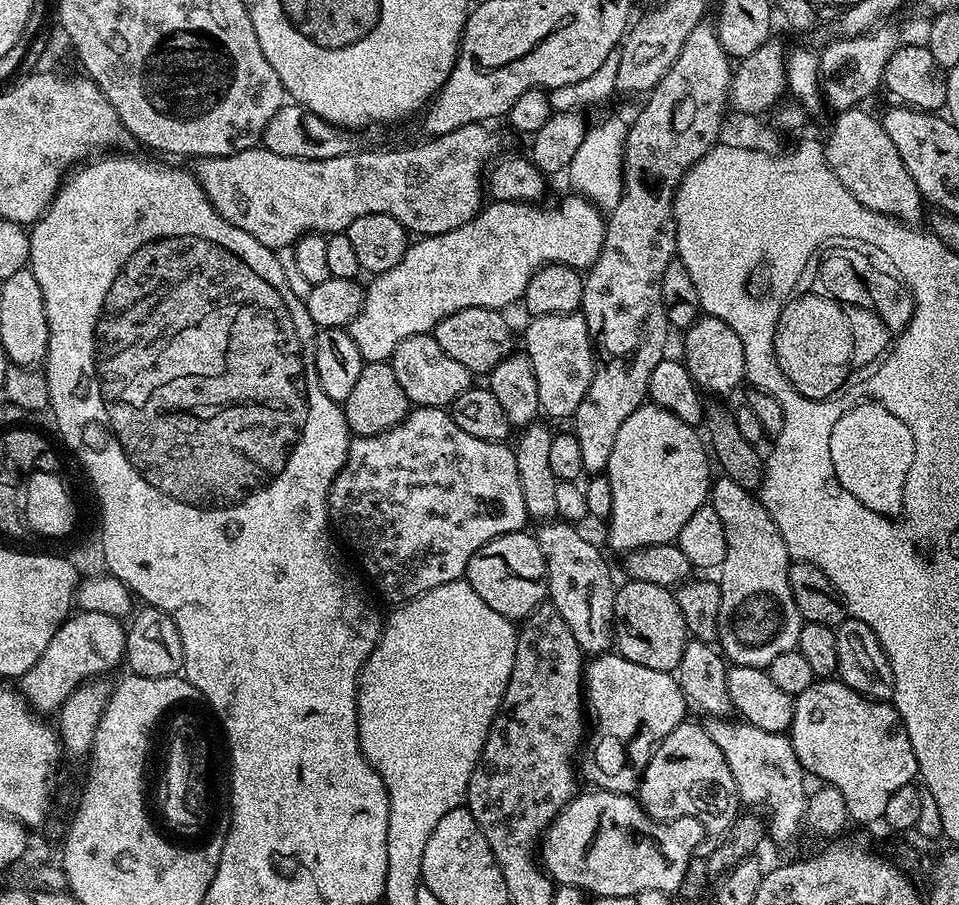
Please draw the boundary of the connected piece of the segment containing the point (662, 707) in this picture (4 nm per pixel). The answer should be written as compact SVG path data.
M600 654L589 659L584 669L583 685L587 711L596 715L596 729L590 732L592 753L585 758L584 768L582 764L583 779L585 776L592 783L589 785L602 792L635 793L654 750L679 724L685 723L684 711L689 711L690 705L684 698L684 691L673 673L638 666L638 662L630 662L619 654Z

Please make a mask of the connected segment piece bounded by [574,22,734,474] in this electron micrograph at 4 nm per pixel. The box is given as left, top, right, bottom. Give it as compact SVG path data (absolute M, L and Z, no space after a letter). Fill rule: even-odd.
M708 22L698 25L694 30L694 34L690 34L690 38L686 38L686 46L682 46L682 54L678 54L674 66L670 66L670 70L656 83L655 88L652 89L650 95L645 99L649 100L645 102L644 109L633 120L630 120L628 124L628 136L624 139L624 182L620 201L618 202L618 206L614 206L607 213L604 225L604 245L598 254L598 258L592 263L592 267L587 269L584 276L584 293L582 294L582 302L580 303L584 321L588 323L588 336L592 339L596 362L596 369L590 382L590 390L586 390L586 398L582 398L582 402L578 406L574 417L574 423L576 423L574 431L578 438L578 447L582 450L582 466L585 473L607 473L608 463L610 462L610 450L614 450L614 438L618 438L618 430L621 428L622 422L626 422L626 418L630 418L630 414L634 414L634 410L638 410L640 405L645 403L648 387L650 386L650 374L653 372L654 366L658 366L658 362L665 359L666 352L664 352L664 347L668 344L670 325L666 318L666 310L664 309L660 291L662 290L662 274L666 274L666 266L676 256L676 219L674 218L676 188L682 182L682 178L688 172L689 168L703 158L709 150L715 148L721 139L720 127L724 124L724 111L729 111L730 108L728 91L732 85L733 71L733 61L730 59L727 50L722 46L715 27Z

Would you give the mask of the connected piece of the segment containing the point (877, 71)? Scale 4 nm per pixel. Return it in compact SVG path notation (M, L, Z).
M877 26L860 36L844 36L826 45L824 49L819 49L822 91L827 107L832 108L833 113L863 105L863 100L874 95L876 87L881 87L886 62L898 47L897 33L884 27L888 26Z

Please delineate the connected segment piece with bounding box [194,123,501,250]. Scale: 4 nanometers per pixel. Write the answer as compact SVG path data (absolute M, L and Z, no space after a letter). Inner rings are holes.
M487 123L467 124L450 134L442 134L441 136L425 139L423 141L425 144L416 144L413 148L392 148L389 152L360 152L361 150L353 150L344 156L326 158L325 160L282 158L282 154L274 154L270 150L263 148L263 146L257 146L250 150L242 150L238 154L230 154L229 156L201 156L195 161L194 175L196 181L202 186L202 190L207 194L208 201L214 206L214 210L218 210L218 214L222 214L222 218L226 218L226 222L238 226L238 230L246 230L246 234L250 234L250 238L258 238L258 242L262 242L262 246L273 250L292 248L297 240L309 234L347 232L350 222L354 222L357 218L362 218L362 214L390 214L390 218L398 218L400 225L417 237L437 236L438 234L446 234L450 230L470 222L476 217L477 212L480 211L485 203L486 165L501 151L501 149L499 150L499 138L488 128L491 127Z

